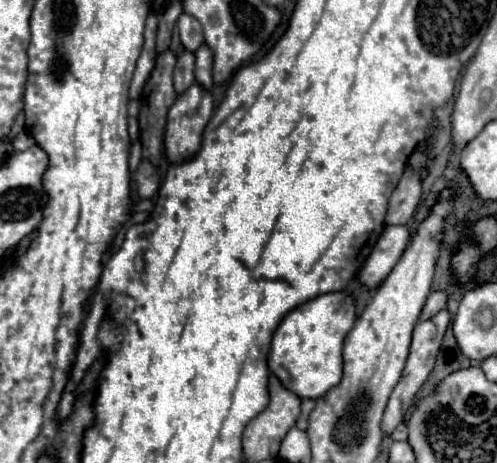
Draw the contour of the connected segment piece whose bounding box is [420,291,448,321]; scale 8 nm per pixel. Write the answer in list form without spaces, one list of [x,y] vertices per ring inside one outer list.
[[[432,291],[430,295],[428,295],[428,301],[426,301],[426,305],[424,305],[424,309],[422,309],[422,315],[420,315],[420,319],[422,321],[426,321],[426,319],[432,319],[440,309],[444,309],[446,307],[446,293],[444,291]]]

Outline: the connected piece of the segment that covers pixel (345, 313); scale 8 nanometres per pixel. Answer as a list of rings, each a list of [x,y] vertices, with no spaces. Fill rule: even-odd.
[[[346,291],[324,293],[324,295],[318,295],[310,301],[306,301],[304,305],[292,309],[282,319],[282,323],[278,325],[278,329],[272,337],[272,349],[268,355],[270,369],[274,371],[276,377],[280,377],[284,387],[294,391],[300,399],[322,397],[328,389],[332,389],[334,385],[340,383],[340,377],[342,377],[342,343],[344,343],[346,333],[352,329],[354,321],[356,321],[356,299]]]

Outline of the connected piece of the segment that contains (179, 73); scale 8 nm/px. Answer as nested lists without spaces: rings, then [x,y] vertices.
[[[184,49],[180,53],[176,69],[174,69],[174,87],[178,93],[182,93],[192,83],[194,83],[194,53]]]

